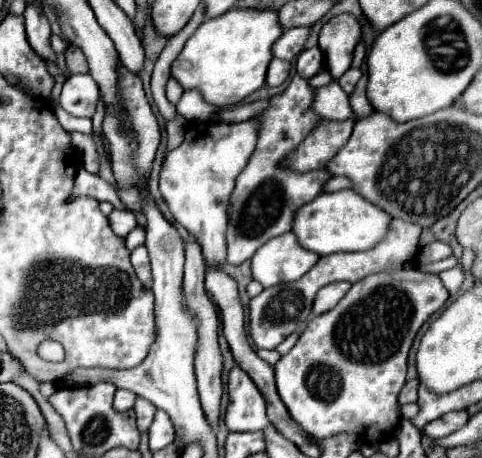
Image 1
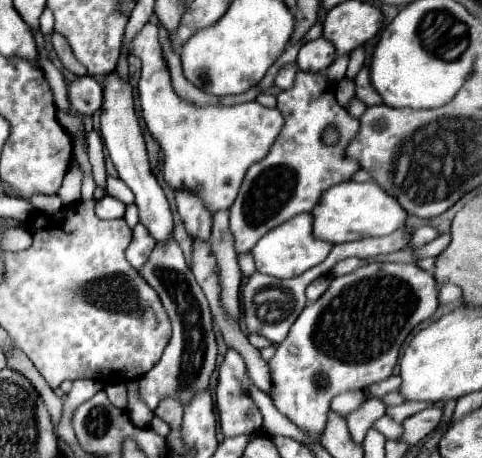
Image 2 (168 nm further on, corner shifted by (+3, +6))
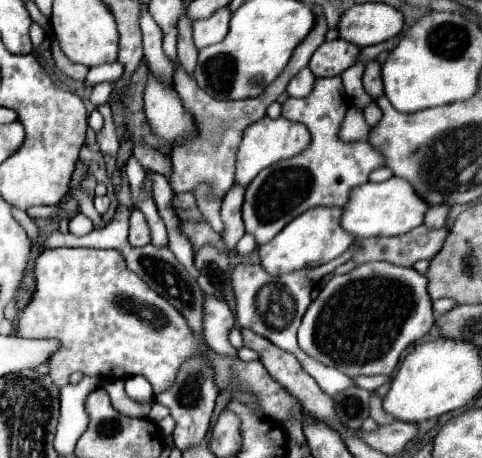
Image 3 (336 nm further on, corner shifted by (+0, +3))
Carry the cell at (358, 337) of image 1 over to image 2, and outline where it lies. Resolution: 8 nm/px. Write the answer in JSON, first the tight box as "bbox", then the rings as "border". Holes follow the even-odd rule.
{"bbox":[269,263,437,439],"border":[[[369,263],[369,265],[363,265],[347,275],[341,275],[341,277],[333,277],[331,279],[331,285],[329,289],[315,301],[315,303],[309,303],[301,315],[297,317],[297,321],[293,323],[287,339],[277,347],[277,353],[275,357],[269,361],[269,367],[271,367],[271,377],[273,377],[273,393],[271,393],[271,399],[275,403],[275,407],[287,417],[291,419],[301,431],[309,433],[313,439],[321,437],[327,423],[327,413],[329,413],[329,403],[331,399],[337,395],[337,393],[343,393],[343,391],[349,391],[349,389],[365,389],[367,385],[371,383],[377,383],[377,381],[383,381],[387,379],[391,373],[393,373],[393,367],[397,363],[397,355],[399,355],[399,349],[401,349],[401,343],[405,341],[405,337],[419,325],[423,323],[425,319],[429,319],[437,309],[437,285],[435,285],[435,279],[431,273],[419,269],[417,265],[413,263]]]}

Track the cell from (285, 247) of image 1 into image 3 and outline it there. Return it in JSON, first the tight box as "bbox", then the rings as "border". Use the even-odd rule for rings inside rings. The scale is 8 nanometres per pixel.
{"bbox":[258,206,354,276],"border":[[[330,206],[312,208],[310,212],[304,212],[304,216],[292,220],[292,224],[284,228],[284,232],[276,234],[268,244],[258,248],[260,266],[266,272],[272,272],[272,276],[280,276],[284,272],[294,272],[300,268],[316,268],[320,264],[334,260],[354,242],[354,236],[340,228],[340,214],[342,208],[330,208]]]}

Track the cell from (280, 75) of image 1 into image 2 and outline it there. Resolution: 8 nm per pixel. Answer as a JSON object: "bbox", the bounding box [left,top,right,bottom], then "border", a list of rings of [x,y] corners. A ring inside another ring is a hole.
{"bbox":[275,65,297,89],"border":[[[285,65],[285,67],[277,73],[277,77],[275,77],[275,85],[277,85],[279,89],[289,89],[289,87],[293,87],[293,83],[295,83],[295,75],[297,75],[297,65]]]}

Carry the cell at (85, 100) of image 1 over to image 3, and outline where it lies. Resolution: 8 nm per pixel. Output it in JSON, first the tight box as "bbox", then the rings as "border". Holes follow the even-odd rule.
{"bbox":[90,82,112,108],"border":[[[110,82],[96,84],[96,86],[92,88],[90,102],[92,102],[92,104],[98,108],[98,106],[102,106],[102,104],[106,104],[106,102],[108,102],[108,98],[110,98],[110,92],[112,92],[112,84],[110,84]]]}

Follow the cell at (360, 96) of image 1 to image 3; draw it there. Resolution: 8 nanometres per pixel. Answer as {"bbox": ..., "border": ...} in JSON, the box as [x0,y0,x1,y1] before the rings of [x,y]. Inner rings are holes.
{"bbox":[362,60,384,100],"border":[[[376,60],[366,64],[366,72],[364,72],[362,82],[364,82],[364,90],[370,94],[372,100],[378,100],[380,96],[384,96],[382,78],[380,78],[380,64]]]}

